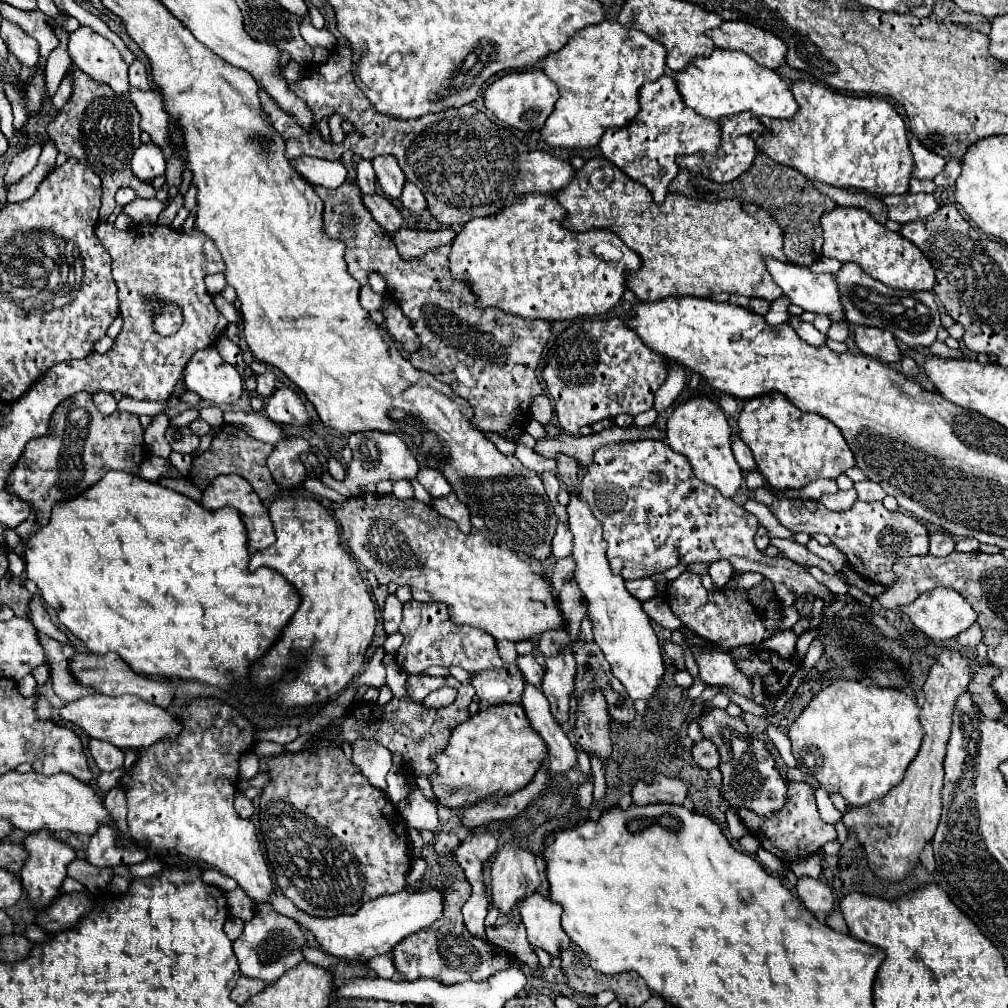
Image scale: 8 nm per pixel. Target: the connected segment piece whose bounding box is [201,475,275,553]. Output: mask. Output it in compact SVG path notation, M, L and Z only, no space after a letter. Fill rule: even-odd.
M219 475L205 491L203 491L203 499L201 505L205 509L221 509L221 507L235 507L241 515L241 521L247 527L247 545L249 551L259 551L259 549L267 549L271 543L275 543L275 533L273 533L273 525L269 519L269 511L263 505L263 501L259 499L259 495L253 491L253 487L249 485L247 479L243 479L241 475Z

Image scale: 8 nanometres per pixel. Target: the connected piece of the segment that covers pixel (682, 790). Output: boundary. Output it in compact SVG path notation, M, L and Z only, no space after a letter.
M655 775L651 781L637 781L631 795L635 805L649 805L649 803L683 805L687 797L687 785L677 777L671 779L665 775Z

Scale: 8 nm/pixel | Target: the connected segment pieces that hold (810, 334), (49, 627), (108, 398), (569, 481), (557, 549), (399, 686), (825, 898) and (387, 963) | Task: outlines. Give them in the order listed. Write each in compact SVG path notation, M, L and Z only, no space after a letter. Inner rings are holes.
M791 315L791 317L789 317L789 325L803 337L803 341L807 341L807 343L811 343L811 345L821 345L821 343L825 343L825 335L819 333L811 323L801 321L801 317Z
M33 595L33 599L31 599L31 621L37 627L37 631L43 631L43 635L47 635L51 639L55 637L55 641L61 641L61 643L69 643L71 645L69 637L61 629L57 629L53 625L53 621L49 619L49 613L45 611L39 595Z
M95 393L95 395L93 395L93 401L95 401L97 409L99 409L103 415L111 415L111 413L117 409L117 401L113 399L111 393Z
M567 455L559 457L557 475L559 475L559 481L567 487L571 495L579 493L579 465L575 463L575 459L569 459Z
M557 525L557 533L553 537L553 543L551 543L551 555L555 559L561 559L561 557L569 557L571 555L571 549L573 549L573 543L571 543L571 531L567 525Z
M389 663L387 665L387 685L391 687L395 697L405 699L407 695L407 673L397 665L397 663Z
M803 877L797 883L797 895L811 913L829 913L833 907L833 891L821 879Z
M377 955L375 959L369 961L369 967L377 973L377 977L391 979L391 969L395 969L391 955Z

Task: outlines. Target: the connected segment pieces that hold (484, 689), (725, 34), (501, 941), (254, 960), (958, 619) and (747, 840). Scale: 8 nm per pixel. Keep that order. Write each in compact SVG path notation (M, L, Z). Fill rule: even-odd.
M509 663L501 669L479 671L471 677L471 685L475 687L479 699L489 707L501 703L517 705L523 683L523 675L515 663Z
M725 21L721 27L707 31L707 37L719 49L745 51L767 69L777 69L787 51L787 45L779 37L743 21Z
M509 921L507 925L501 925L501 927L489 927L487 939L493 945L505 949L507 953L517 955L517 959L531 971L531 975L539 977L541 963L537 959L537 953L531 949L527 941L527 933L521 921Z
M267 903L257 905L257 913L249 923L245 923L243 935L237 941L233 941L233 951L239 959L241 973L245 977L255 977L265 983L273 983L287 969L301 963L301 947L305 947L305 935L299 931L299 925L293 919L275 913Z
M947 587L923 593L915 603L901 607L901 611L911 617L917 629L935 641L953 639L977 621L977 613L963 595Z
M743 835L739 841L739 849L743 851L743 853L749 853L749 855L755 855L757 853L757 849L759 849L759 841L753 837L753 835Z

